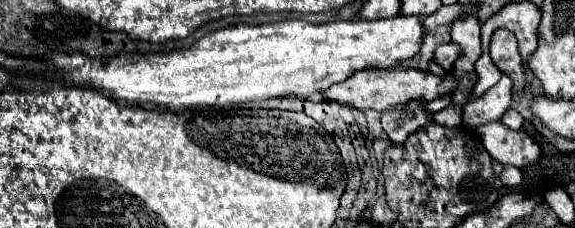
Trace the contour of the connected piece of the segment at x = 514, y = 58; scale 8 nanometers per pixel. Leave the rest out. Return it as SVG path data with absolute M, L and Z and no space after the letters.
M494 30L492 34L492 40L490 40L490 56L492 56L492 62L508 72L514 80L514 96L518 98L520 96L520 90L524 88L524 74L522 74L522 58L520 58L520 52L518 52L518 44L516 44L516 36L510 32L510 30Z

